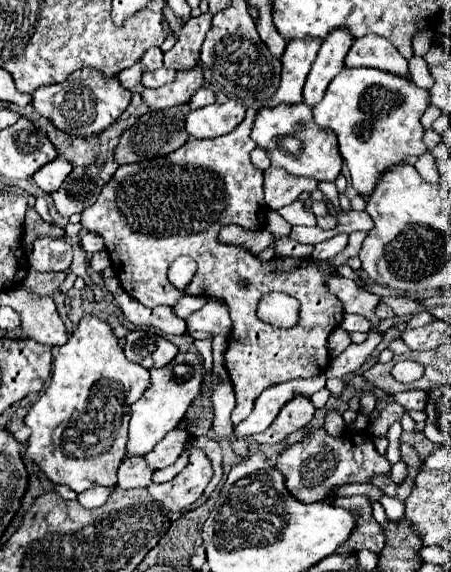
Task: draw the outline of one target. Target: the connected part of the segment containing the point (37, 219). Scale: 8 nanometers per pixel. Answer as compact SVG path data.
M27 208L27 216L25 216L25 238L23 238L23 246L25 252L31 254L31 242L35 242L41 236L63 236L63 228L49 224L45 220L41 220L41 216L37 214L35 208Z

